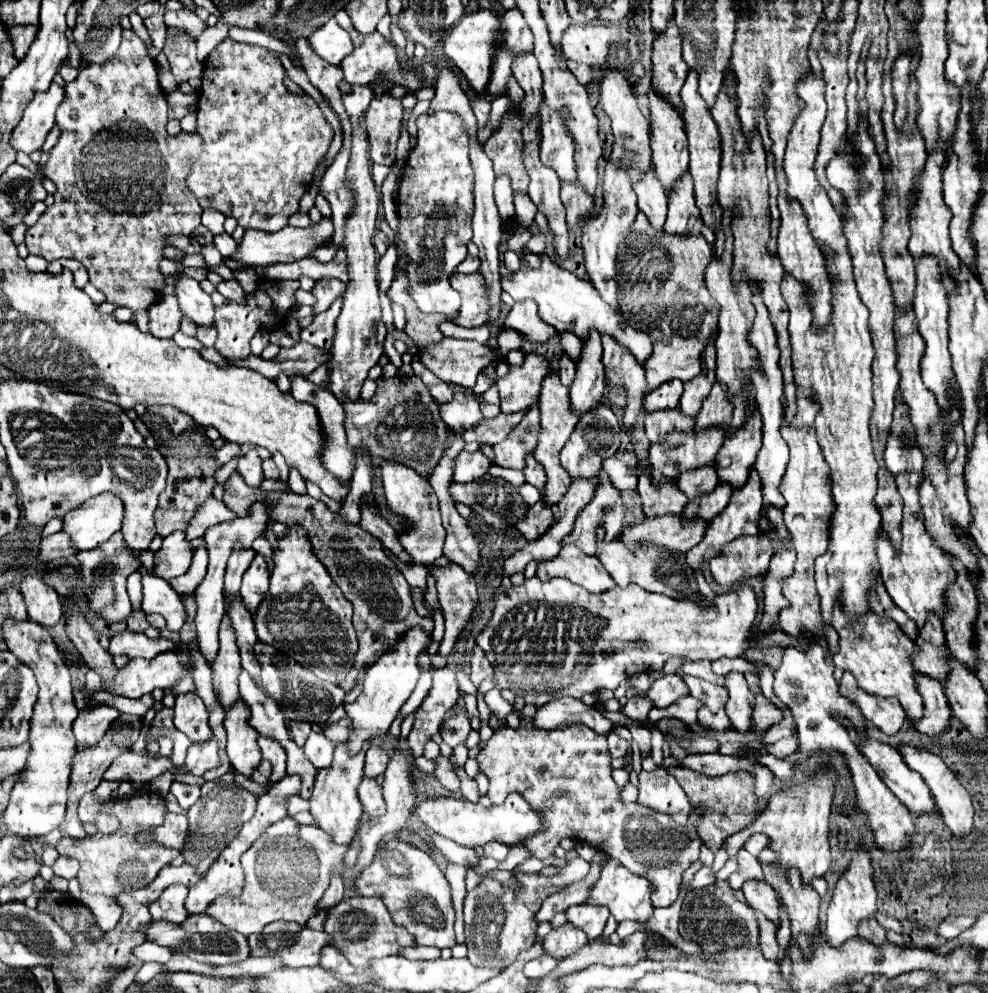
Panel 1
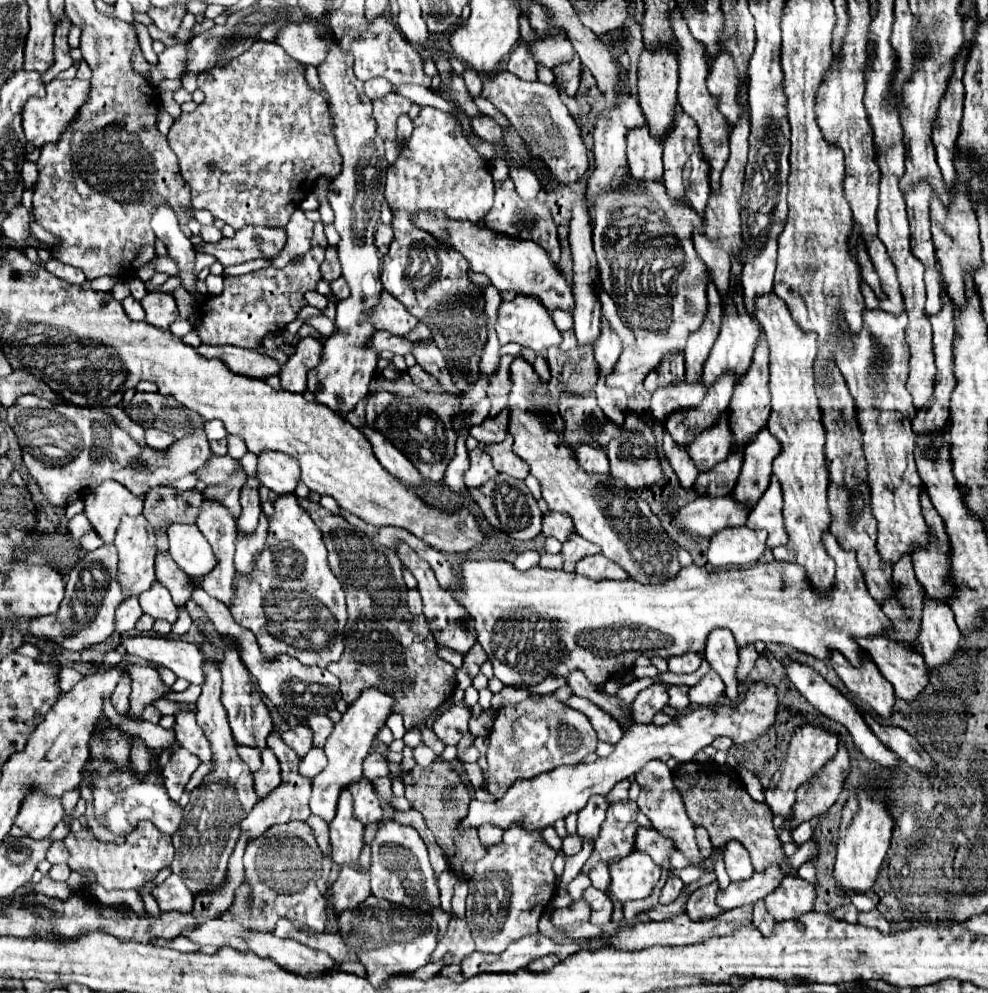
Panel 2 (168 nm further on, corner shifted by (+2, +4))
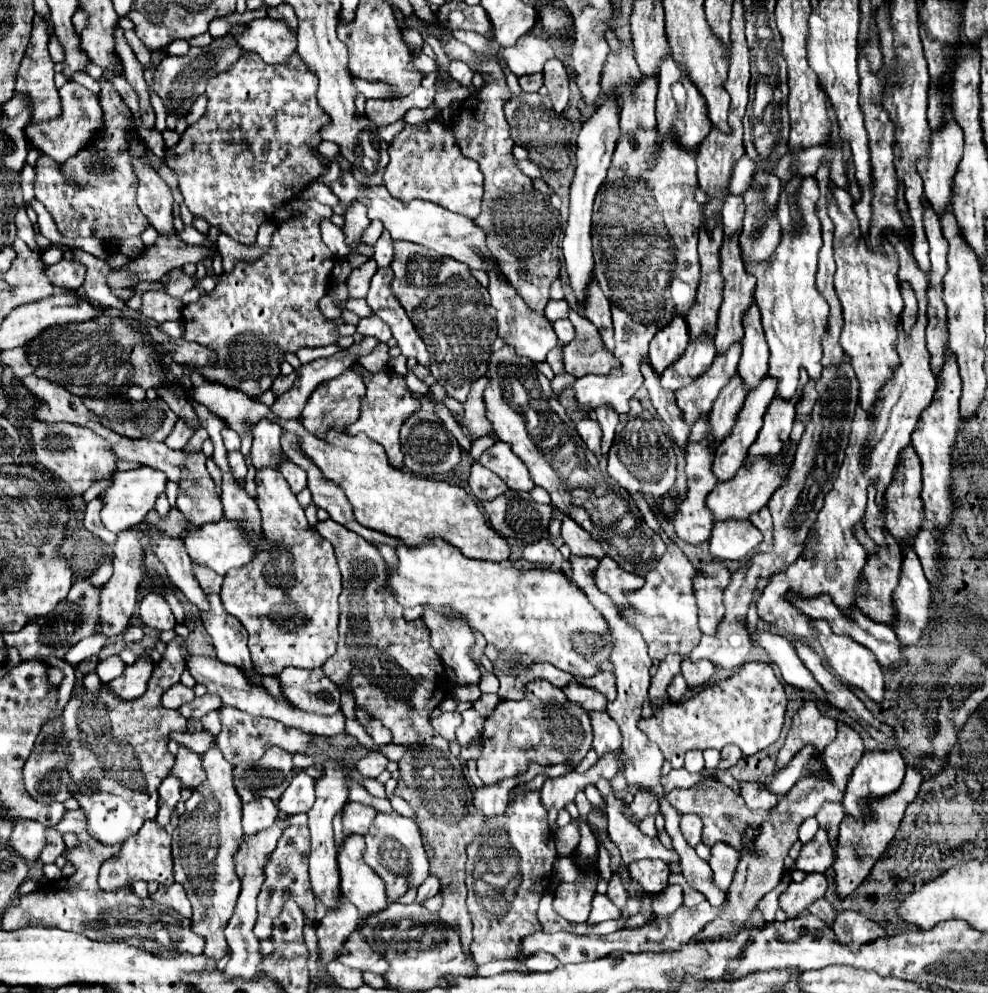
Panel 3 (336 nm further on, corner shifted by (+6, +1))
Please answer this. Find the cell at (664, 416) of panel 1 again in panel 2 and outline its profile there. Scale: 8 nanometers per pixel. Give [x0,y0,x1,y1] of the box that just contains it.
[650,378,706,420]

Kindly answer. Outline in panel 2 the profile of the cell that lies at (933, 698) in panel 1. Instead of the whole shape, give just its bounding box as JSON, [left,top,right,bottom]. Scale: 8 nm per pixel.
[858,634,928,702]

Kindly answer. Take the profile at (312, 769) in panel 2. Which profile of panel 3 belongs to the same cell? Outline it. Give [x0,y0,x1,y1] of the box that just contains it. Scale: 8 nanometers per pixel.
[278,773,314,815]

